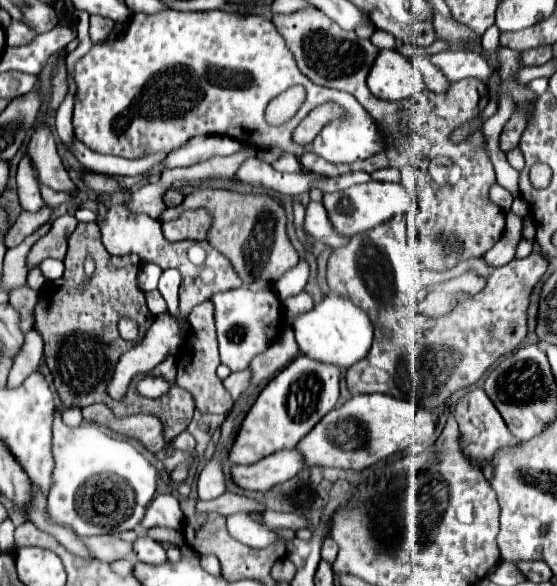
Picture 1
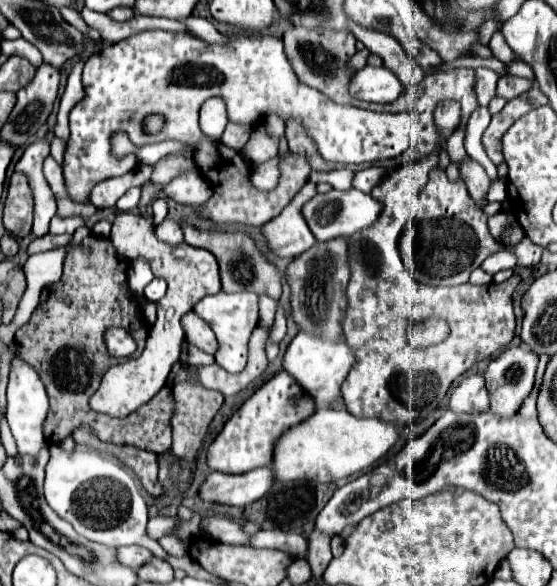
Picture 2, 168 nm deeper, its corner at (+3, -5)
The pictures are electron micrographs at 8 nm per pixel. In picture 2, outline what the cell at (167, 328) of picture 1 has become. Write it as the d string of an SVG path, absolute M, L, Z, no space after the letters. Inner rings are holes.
M119 214L111 228L111 242L117 248L119 254L127 258L147 258L151 262L151 270L157 278L163 278L167 282L165 296L157 302L157 322L153 324L143 354L135 360L123 360L107 370L107 374L101 380L99 390L91 396L89 406L95 412L113 416L113 418L125 418L131 412L135 412L139 406L149 402L167 382L167 376L173 368L173 364L179 360L181 342L185 338L185 332L181 328L181 316L193 310L193 306L207 294L217 294L221 290L219 282L219 266L211 252L199 250L189 244L177 244L169 246L155 238L153 232L153 220L145 218L141 214Z

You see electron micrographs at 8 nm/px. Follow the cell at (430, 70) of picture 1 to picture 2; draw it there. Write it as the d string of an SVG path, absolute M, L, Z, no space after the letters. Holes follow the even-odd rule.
M349 20L349 26L351 26L353 36L357 40L361 40L369 52L381 56L383 66L389 68L405 86L411 86L411 84L417 84L423 80L423 76L425 76L423 68L413 66L409 56L405 56L405 50L401 48L401 44L397 40L393 40L393 36L355 26L355 24L351 24L351 20Z

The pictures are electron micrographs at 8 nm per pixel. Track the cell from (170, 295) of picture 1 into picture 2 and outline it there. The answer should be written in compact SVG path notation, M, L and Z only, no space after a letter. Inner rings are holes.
M153 278L151 284L145 286L145 292L143 296L149 300L149 302L157 302L159 298L163 298L167 292L167 284L161 280L161 278Z

